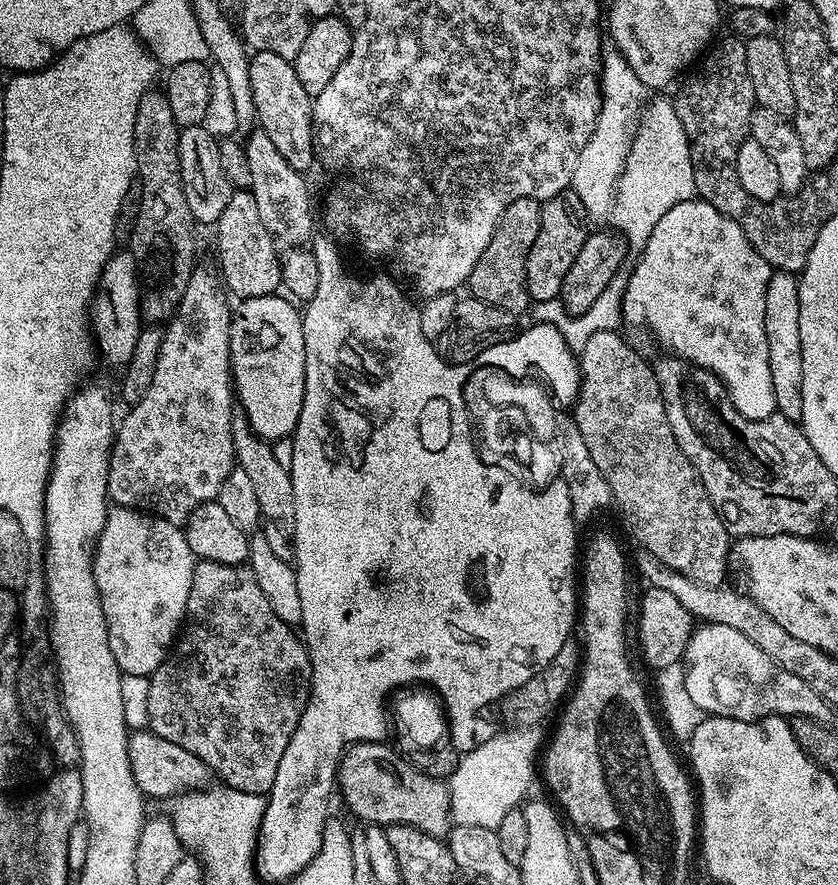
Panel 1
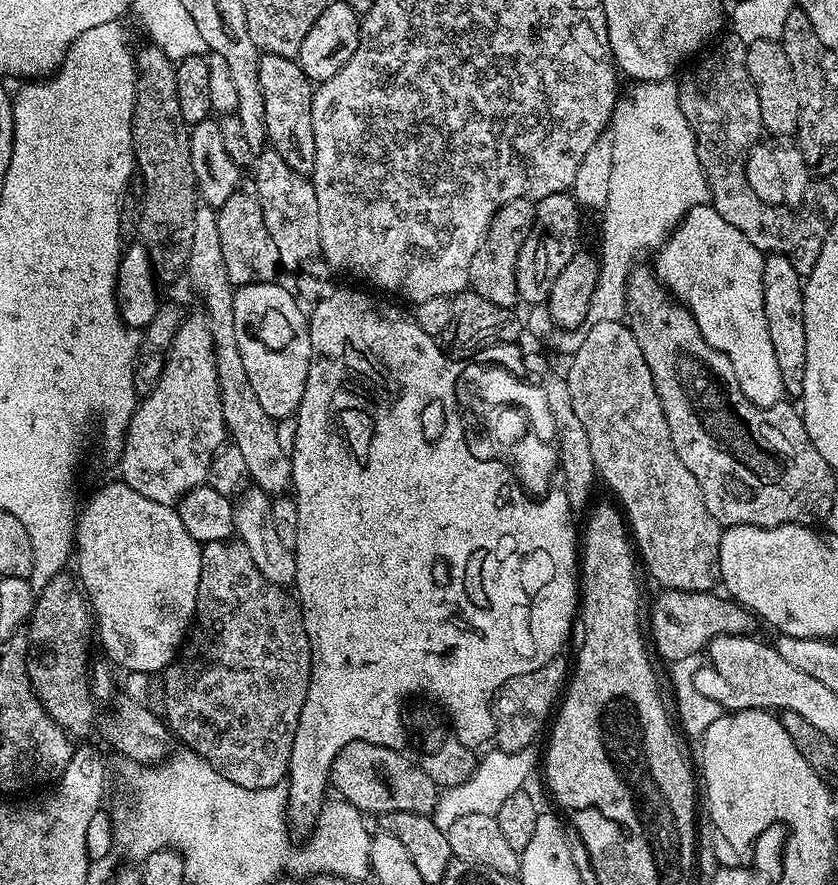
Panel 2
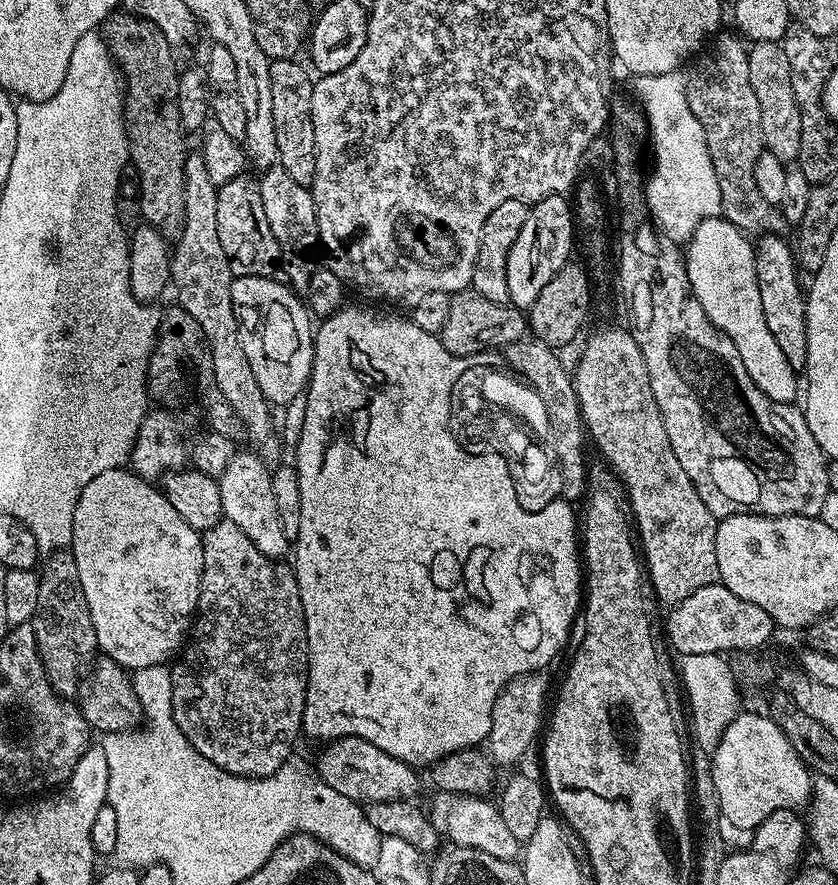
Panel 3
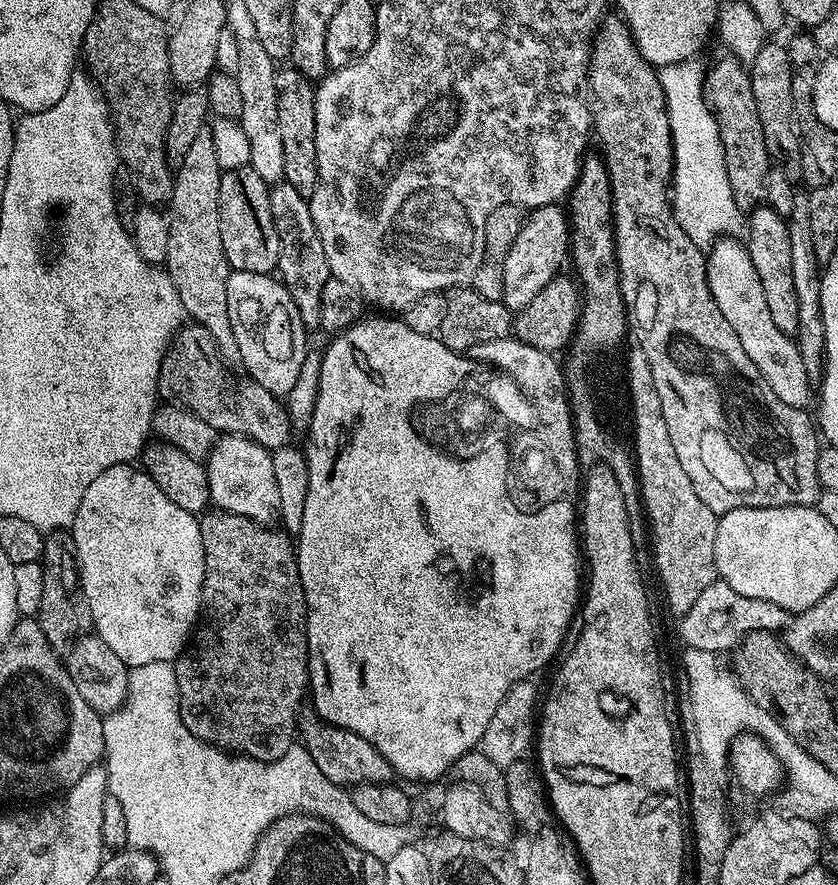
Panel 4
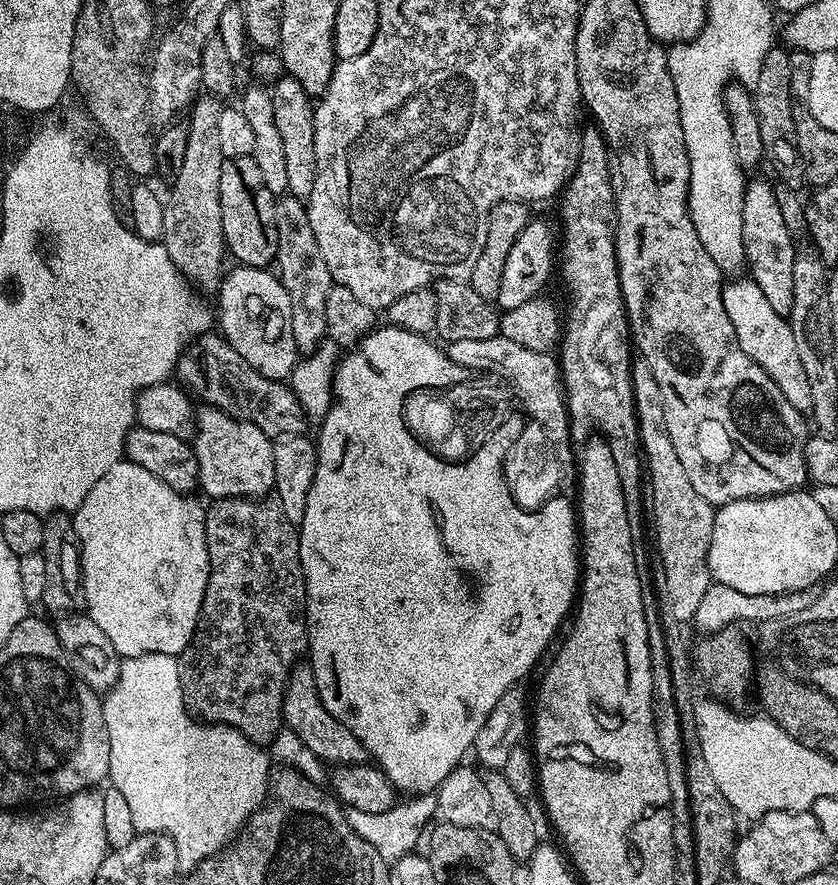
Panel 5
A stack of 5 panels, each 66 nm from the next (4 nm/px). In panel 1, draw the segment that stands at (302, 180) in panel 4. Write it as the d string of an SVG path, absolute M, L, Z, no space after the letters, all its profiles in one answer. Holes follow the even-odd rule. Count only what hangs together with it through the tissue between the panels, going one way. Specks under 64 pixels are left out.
M253 51L250 56L250 78L252 93L256 106L256 119L259 127L278 146L278 152L294 170L308 174L318 152L318 136L314 131L312 106L314 97L311 96L298 82L295 63L286 58L278 58L278 54Z

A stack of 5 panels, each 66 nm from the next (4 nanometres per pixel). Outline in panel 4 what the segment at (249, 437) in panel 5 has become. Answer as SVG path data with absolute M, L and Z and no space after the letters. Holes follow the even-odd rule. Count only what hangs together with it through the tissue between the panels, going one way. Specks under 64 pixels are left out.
M224 435L217 439L206 461L211 503L219 511L250 518L261 526L271 525L271 520L277 519L280 510L278 482L274 482L272 452L263 448L256 440L251 440L249 436Z

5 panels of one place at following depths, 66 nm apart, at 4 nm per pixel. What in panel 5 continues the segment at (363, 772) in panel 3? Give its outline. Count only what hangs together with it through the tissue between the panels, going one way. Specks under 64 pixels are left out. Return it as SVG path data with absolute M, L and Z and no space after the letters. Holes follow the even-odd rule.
M297 663L288 673L280 711L283 727L293 732L325 765L355 766L369 759L368 749L362 746L362 742L358 742L358 738L354 738L354 734L346 730L346 726L342 726L342 722L338 722L338 718L334 718L334 714L330 714L326 706L322 706L322 698L314 682L311 663Z

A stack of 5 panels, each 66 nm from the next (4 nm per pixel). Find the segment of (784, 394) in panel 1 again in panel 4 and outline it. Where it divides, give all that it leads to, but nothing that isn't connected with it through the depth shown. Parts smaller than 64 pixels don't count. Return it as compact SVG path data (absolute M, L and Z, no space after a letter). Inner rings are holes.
M767 206L752 209L746 220L746 247L754 270L758 270L758 282L770 310L770 318L782 334L795 337L798 330L798 294L794 294L794 277L790 275L790 234L785 217Z

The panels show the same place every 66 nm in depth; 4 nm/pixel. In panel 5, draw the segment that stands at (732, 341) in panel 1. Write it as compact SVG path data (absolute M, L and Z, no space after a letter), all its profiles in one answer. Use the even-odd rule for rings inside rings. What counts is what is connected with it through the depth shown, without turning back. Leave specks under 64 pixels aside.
M736 278L731 282L733 284L724 284L724 305L740 348L746 350L746 354L754 362L758 362L762 370L766 370L766 374L782 390L786 402L794 406L794 410L811 413L810 382L806 382L806 370L802 370L802 358L794 342L791 324L785 317L774 314L770 302L762 298L762 290L758 290L751 278Z

